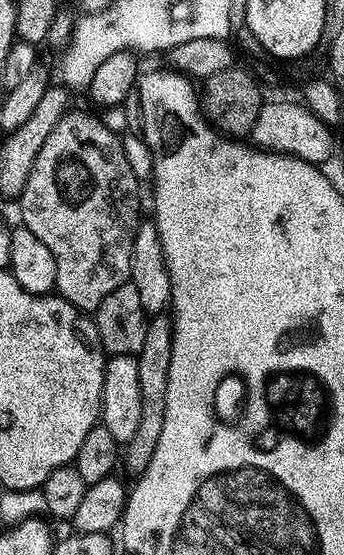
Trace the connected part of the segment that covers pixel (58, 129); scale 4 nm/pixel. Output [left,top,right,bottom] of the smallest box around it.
[19,112,139,312]

